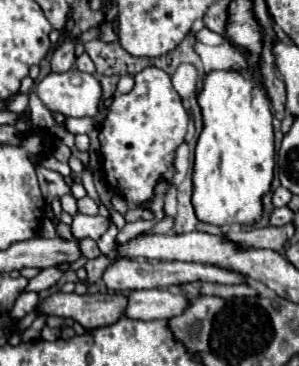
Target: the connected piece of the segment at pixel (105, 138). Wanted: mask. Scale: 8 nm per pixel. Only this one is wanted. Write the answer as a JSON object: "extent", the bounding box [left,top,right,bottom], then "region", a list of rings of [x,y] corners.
{"extent":[98,67,190,205],"region":[[[146,67],[140,73],[134,75],[134,89],[126,95],[116,93],[108,105],[108,113],[104,123],[98,129],[98,141],[100,141],[100,159],[102,159],[102,177],[116,193],[120,193],[130,205],[144,205],[152,201],[154,189],[160,181],[172,183],[174,177],[174,157],[176,149],[184,143],[188,133],[190,115],[180,99],[180,95],[174,91],[170,83],[170,75],[158,67]]]}

